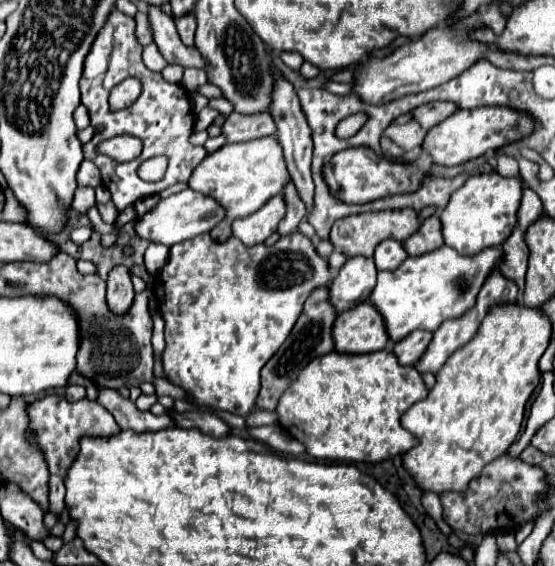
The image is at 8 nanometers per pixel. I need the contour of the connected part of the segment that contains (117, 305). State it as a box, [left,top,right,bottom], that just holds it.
[107,265,135,315]

